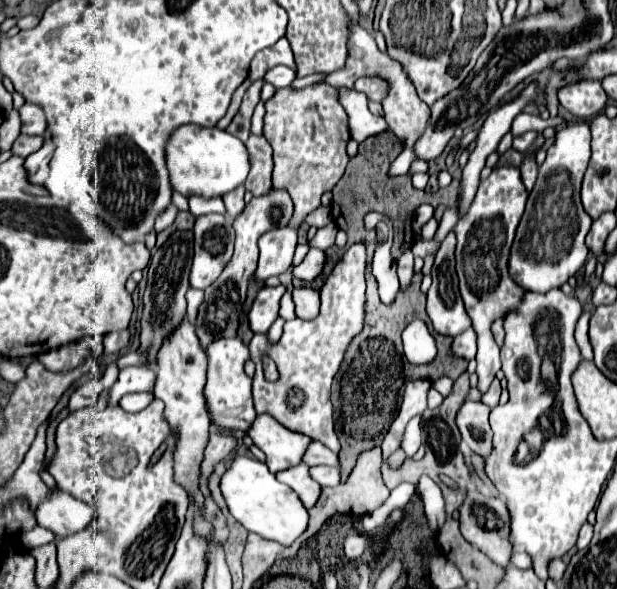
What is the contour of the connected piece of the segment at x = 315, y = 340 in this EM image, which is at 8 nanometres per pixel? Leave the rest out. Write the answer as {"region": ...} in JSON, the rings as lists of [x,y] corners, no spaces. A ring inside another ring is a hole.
{"region":[[[353,244],[337,262],[321,288],[321,312],[315,320],[285,322],[279,344],[269,346],[265,334],[255,334],[249,342],[251,360],[257,370],[253,376],[253,400],[257,414],[273,416],[287,430],[305,434],[323,442],[333,452],[339,452],[339,438],[335,434],[331,380],[337,374],[343,356],[365,326],[365,244]],[[261,356],[271,356],[279,368],[279,380],[267,382],[263,378]]]}

